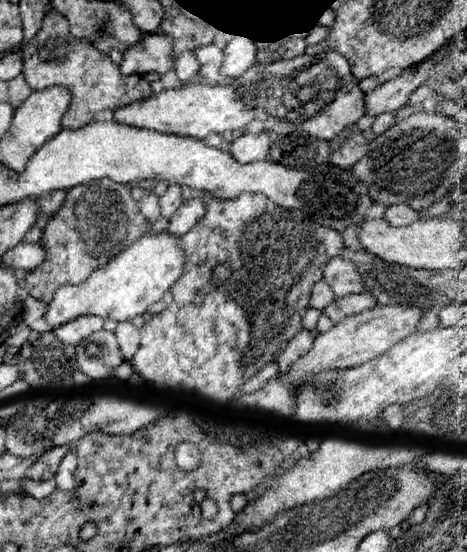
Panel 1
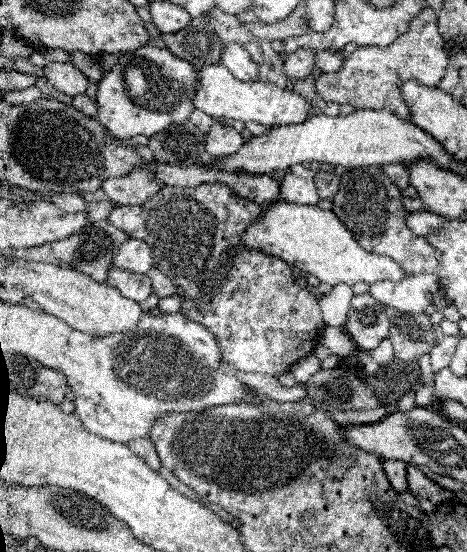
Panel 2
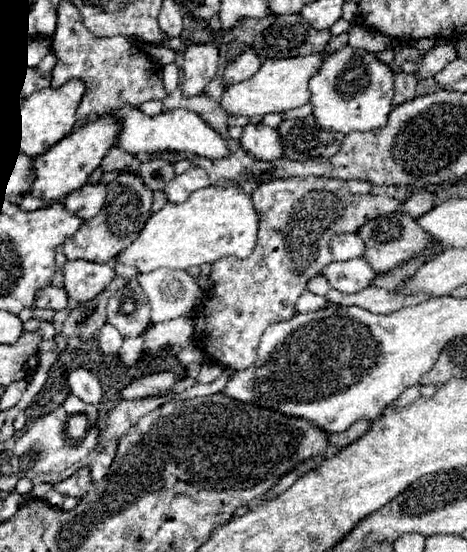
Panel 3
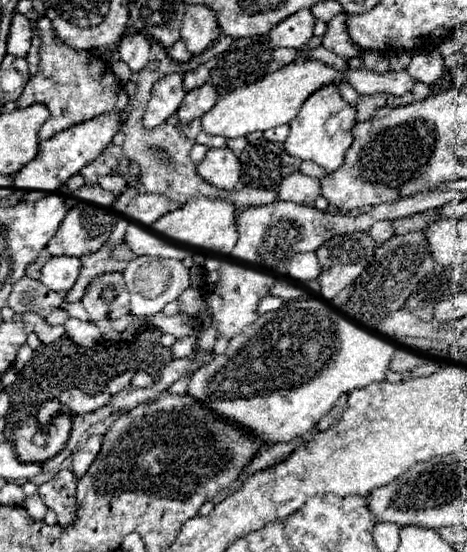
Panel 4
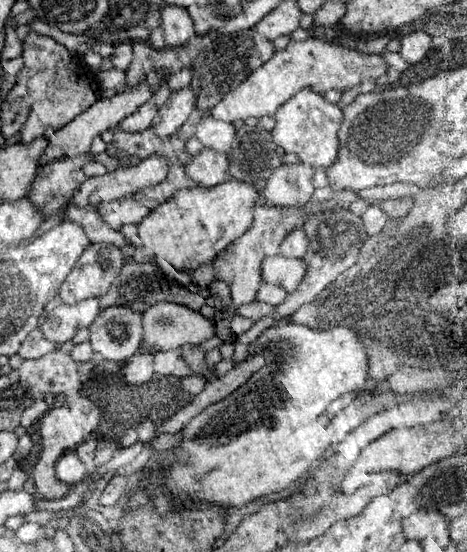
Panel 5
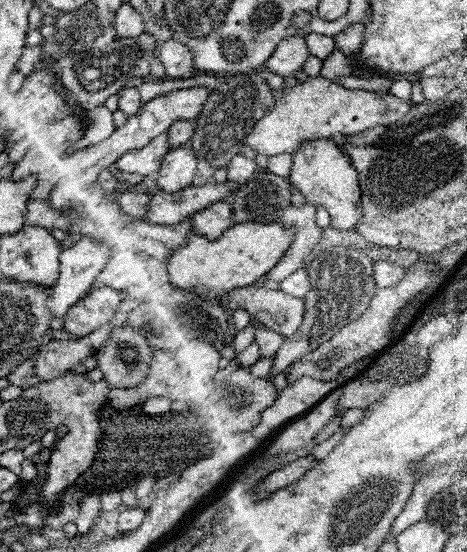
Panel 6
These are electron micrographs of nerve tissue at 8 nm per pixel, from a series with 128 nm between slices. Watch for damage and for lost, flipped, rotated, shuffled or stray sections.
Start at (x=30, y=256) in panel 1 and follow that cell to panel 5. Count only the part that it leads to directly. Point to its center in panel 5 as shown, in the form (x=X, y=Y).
(x=125, y=183)

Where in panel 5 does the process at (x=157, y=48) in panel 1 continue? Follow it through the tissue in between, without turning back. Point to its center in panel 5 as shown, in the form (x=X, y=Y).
(x=138, y=121)

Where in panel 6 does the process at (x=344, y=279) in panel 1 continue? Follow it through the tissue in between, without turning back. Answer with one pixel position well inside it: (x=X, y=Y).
(x=297, y=284)

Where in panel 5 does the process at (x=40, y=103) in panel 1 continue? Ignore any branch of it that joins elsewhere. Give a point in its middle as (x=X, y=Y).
(x=5, y=175)

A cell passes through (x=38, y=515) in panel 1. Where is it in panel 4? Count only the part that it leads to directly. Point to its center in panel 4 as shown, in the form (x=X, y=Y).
(x=156, y=468)

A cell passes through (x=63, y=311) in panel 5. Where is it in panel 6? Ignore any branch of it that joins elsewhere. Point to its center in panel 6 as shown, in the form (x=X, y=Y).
(x=57, y=357)

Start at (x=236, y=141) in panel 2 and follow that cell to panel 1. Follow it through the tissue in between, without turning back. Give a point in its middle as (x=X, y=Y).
(x=250, y=148)

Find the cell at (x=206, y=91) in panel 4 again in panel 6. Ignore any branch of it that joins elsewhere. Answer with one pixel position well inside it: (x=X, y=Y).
(x=179, y=166)

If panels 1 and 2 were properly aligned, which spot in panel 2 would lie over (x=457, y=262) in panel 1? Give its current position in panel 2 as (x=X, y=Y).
(x=8, y=240)

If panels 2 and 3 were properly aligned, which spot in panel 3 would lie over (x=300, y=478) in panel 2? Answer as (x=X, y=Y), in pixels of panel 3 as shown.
(x=194, y=471)

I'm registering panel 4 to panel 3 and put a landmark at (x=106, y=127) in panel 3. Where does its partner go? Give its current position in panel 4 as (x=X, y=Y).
(x=76, y=144)

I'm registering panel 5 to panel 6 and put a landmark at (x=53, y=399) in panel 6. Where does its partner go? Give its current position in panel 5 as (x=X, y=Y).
(x=53, y=370)

